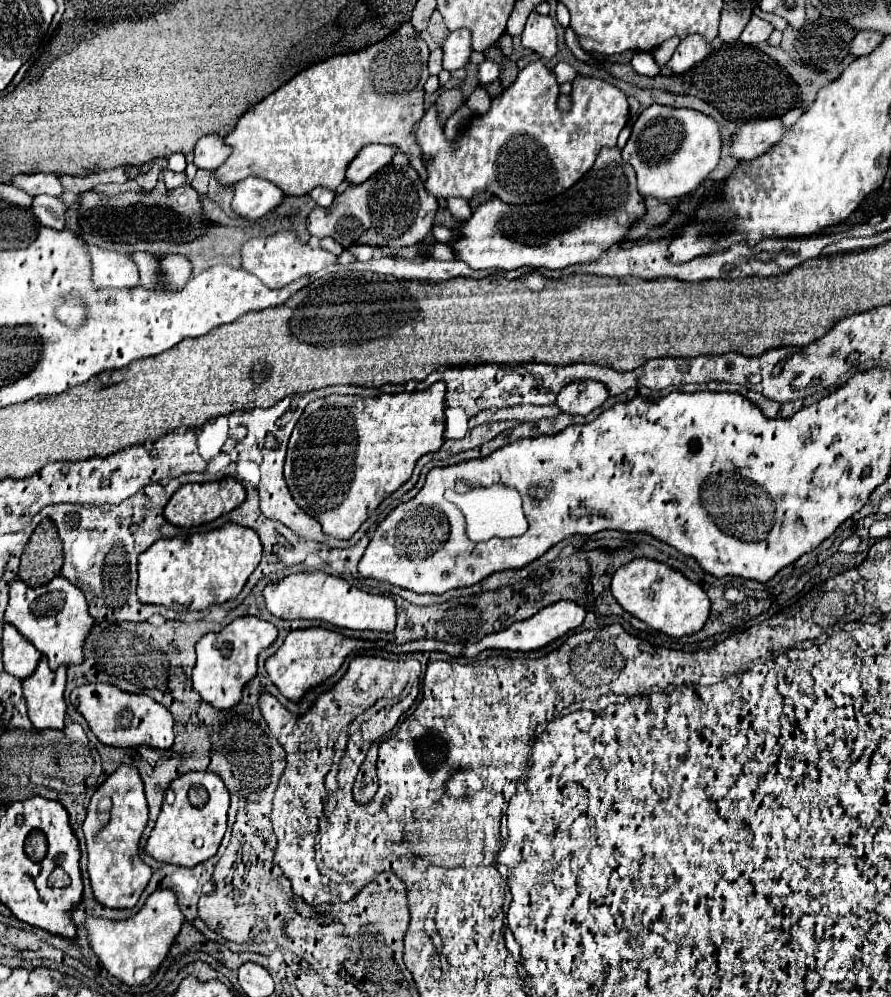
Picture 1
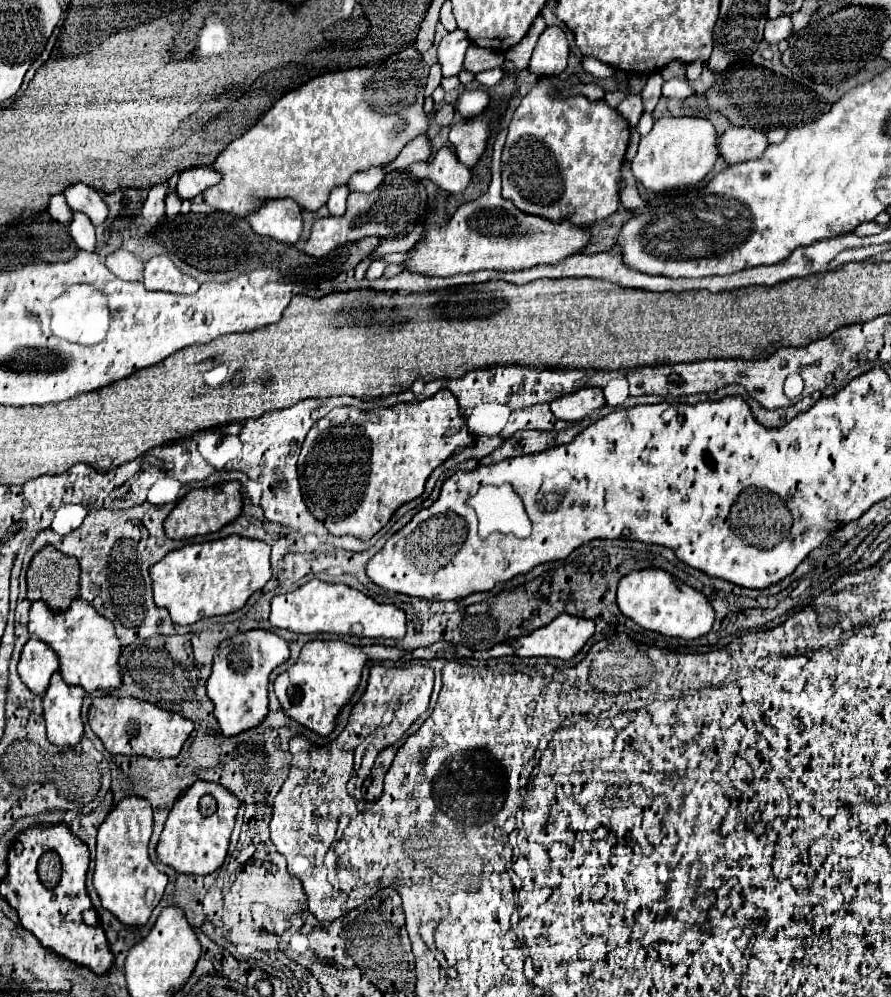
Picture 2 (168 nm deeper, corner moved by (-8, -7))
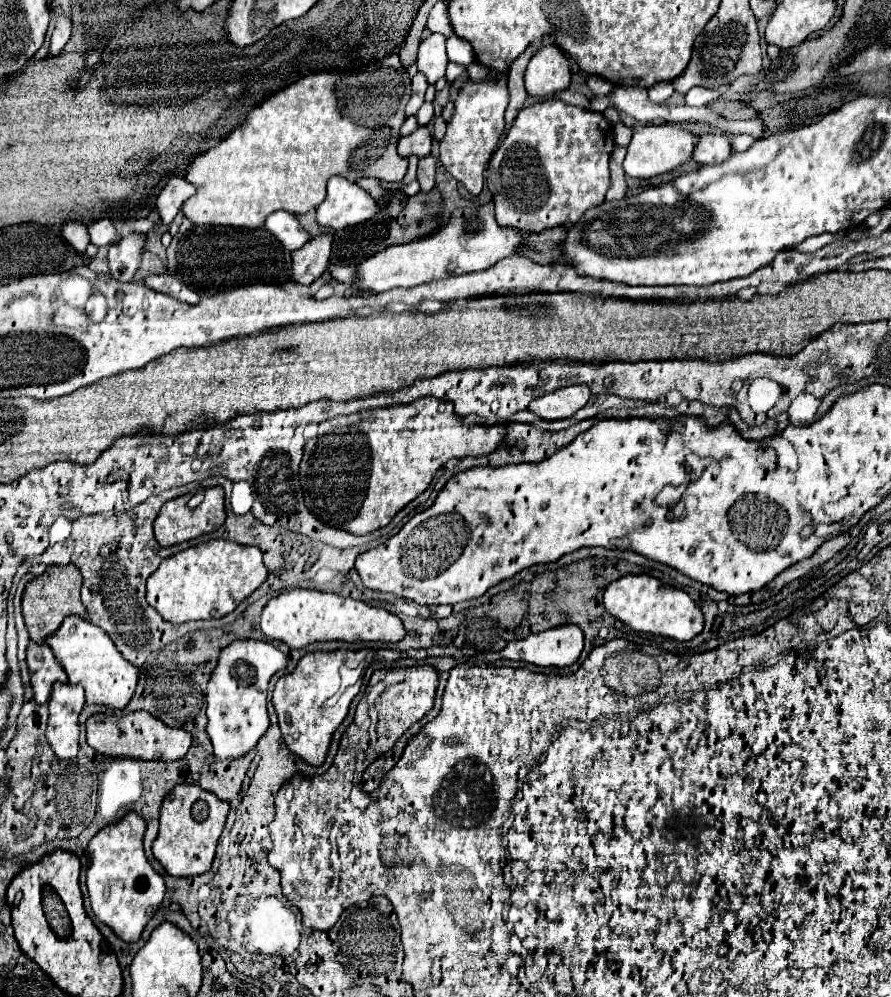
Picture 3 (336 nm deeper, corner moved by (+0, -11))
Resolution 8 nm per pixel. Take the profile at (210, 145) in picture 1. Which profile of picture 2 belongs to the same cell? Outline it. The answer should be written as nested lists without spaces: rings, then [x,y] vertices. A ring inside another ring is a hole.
[[[195,166],[181,174],[177,192],[183,200],[191,200],[197,194],[205,192],[209,186],[217,184],[219,180],[221,180],[221,172],[217,174],[217,170],[213,166]]]

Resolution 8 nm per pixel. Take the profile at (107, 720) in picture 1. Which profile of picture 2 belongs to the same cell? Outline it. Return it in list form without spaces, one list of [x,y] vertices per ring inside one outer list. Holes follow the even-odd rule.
[[[113,696],[95,698],[87,718],[89,718],[91,730],[101,738],[107,752],[127,754],[127,756],[137,754],[137,756],[157,758],[157,760],[175,758],[181,752],[183,742],[189,738],[193,730],[193,722],[189,722],[181,714],[161,710],[137,698],[113,698]]]

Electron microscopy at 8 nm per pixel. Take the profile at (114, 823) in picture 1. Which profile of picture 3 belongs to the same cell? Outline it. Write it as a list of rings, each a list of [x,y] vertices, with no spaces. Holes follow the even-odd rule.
[[[129,812],[119,822],[99,830],[89,842],[89,866],[87,866],[87,890],[93,914],[107,924],[123,942],[137,942],[147,922],[157,912],[163,896],[163,878],[153,870],[143,852],[145,820]]]

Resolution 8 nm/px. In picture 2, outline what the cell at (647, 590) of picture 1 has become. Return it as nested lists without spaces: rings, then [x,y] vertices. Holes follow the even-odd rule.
[[[661,568],[633,570],[623,576],[617,588],[617,604],[619,610],[639,626],[659,632],[663,636],[683,640],[695,640],[705,636],[715,620],[713,606],[701,592],[679,582],[675,576]]]

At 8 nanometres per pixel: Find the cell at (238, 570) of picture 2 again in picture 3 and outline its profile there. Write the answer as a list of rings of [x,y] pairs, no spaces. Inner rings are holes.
[[[209,540],[161,562],[147,578],[147,602],[163,620],[181,624],[189,620],[223,618],[231,614],[251,592],[267,580],[267,568],[257,546],[241,546],[229,540]]]

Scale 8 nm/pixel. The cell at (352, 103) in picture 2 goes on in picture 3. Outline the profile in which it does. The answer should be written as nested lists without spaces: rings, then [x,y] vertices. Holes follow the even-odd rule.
[[[397,54],[381,58],[373,70],[365,72],[315,72],[287,88],[275,92],[261,106],[253,108],[245,122],[233,130],[223,142],[199,154],[185,180],[191,182],[197,192],[183,204],[183,214],[193,224],[211,226],[235,226],[235,228],[261,228],[265,218],[275,210],[287,210],[291,214],[305,214],[317,208],[325,198],[325,184],[331,176],[343,176],[349,182],[375,176],[385,182],[401,182],[403,176],[393,176],[403,166],[403,158],[397,154],[399,128],[405,122],[405,102],[409,100],[409,74],[401,66]]]

